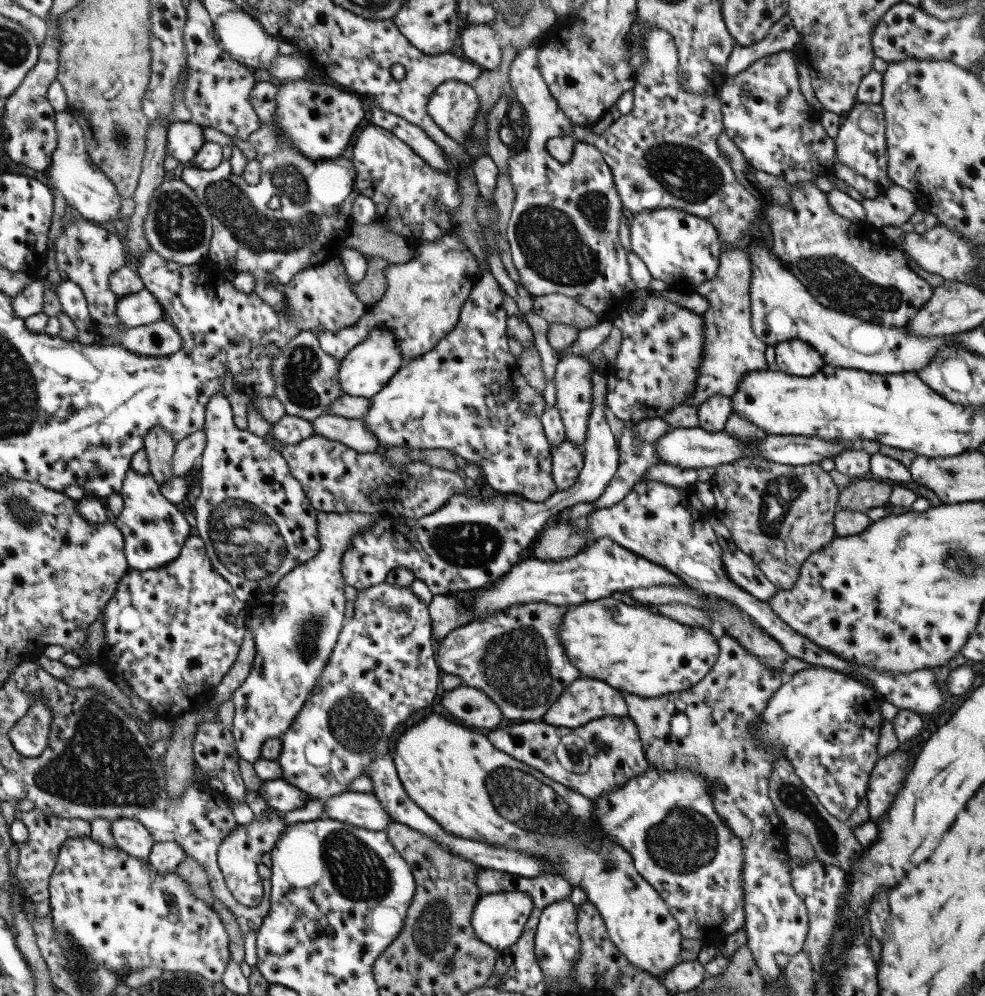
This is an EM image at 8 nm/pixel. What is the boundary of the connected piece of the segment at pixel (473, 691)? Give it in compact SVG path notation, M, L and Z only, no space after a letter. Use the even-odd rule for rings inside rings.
M463 684L444 691L439 704L445 714L455 718L454 722L465 727L495 729L503 718L497 705L483 691Z

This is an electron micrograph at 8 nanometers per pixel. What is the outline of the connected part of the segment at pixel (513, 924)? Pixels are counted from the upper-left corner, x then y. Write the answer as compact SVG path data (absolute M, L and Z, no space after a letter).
M499 891L495 894L481 894L476 906L472 909L470 917L473 934L477 940L487 944L497 951L513 945L523 931L524 924L528 920L532 910L531 897L527 893L519 891Z

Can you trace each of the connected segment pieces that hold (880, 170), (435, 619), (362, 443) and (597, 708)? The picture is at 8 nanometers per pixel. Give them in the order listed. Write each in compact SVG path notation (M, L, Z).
M857 102L851 107L851 110L842 115L833 143L835 143L836 161L839 164L843 164L843 166L851 168L855 174L871 180L879 190L890 191L892 184L891 179L887 177L883 117L880 105Z
M473 589L451 592L447 595L432 595L427 604L433 639L443 639L446 634L470 620L473 620L471 609Z
M323 413L310 422L312 435L318 435L353 448L361 454L377 451L375 438L360 420Z
M580 676L567 685L567 688L561 692L557 700L545 711L541 720L545 724L553 725L554 727L572 729L603 716L615 716L615 718L628 716L623 695L617 689L611 688L607 683L601 682L601 680Z

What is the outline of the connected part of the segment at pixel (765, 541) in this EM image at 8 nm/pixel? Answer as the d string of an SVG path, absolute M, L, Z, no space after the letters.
M752 459L718 465L716 469L710 488L721 524L729 531L736 548L753 560L773 585L789 590L795 584L805 558L812 552L819 552L835 537L833 517L840 490L833 484L829 473L821 469L820 463L791 466Z

